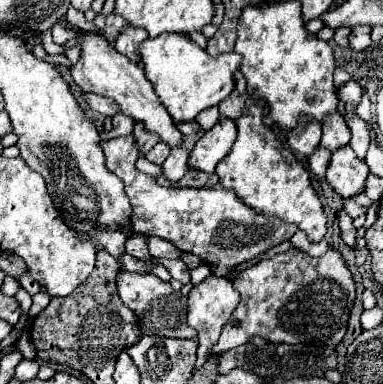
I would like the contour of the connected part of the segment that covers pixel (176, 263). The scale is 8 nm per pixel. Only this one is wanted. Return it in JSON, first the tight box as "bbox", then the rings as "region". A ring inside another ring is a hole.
{"bbox":[156,259,190,285],"region":[[[156,259],[156,261],[168,269],[168,273],[170,273],[172,279],[180,281],[182,285],[190,283],[190,271],[186,269],[186,265],[180,259]]]}

